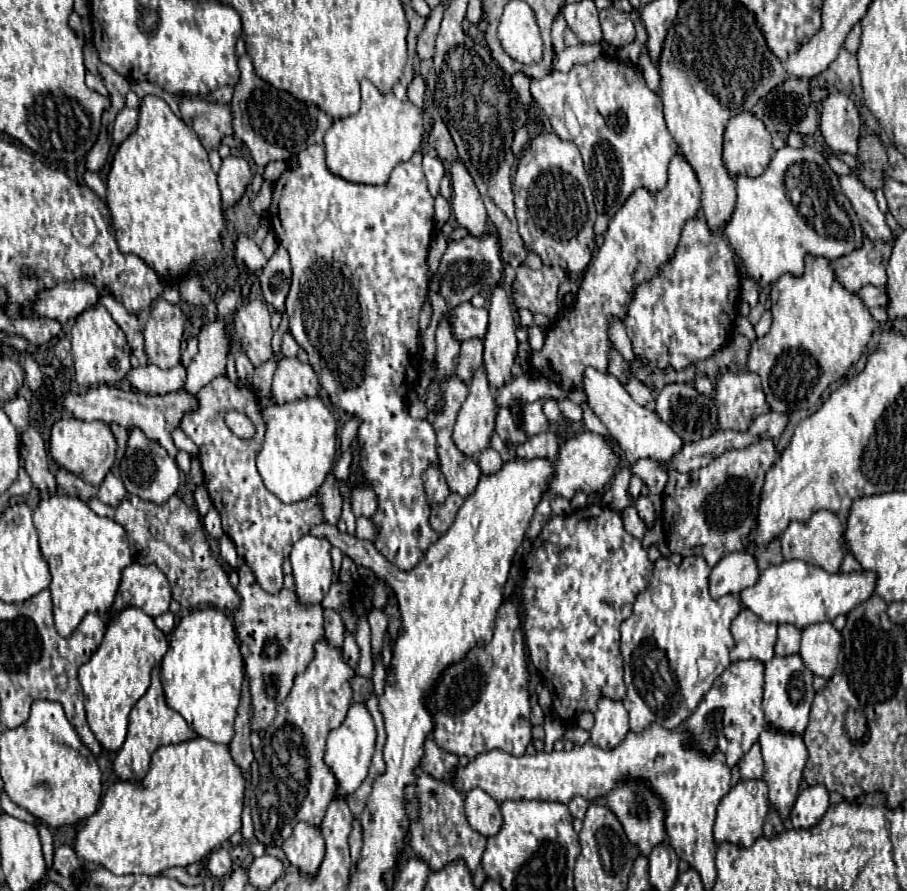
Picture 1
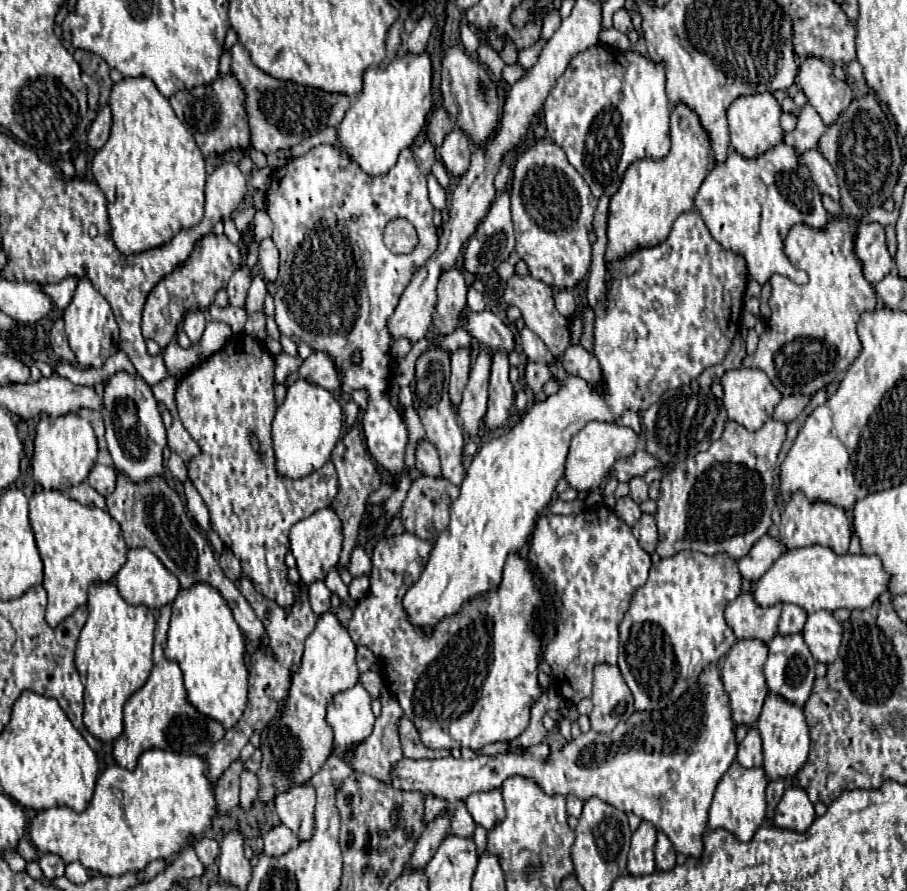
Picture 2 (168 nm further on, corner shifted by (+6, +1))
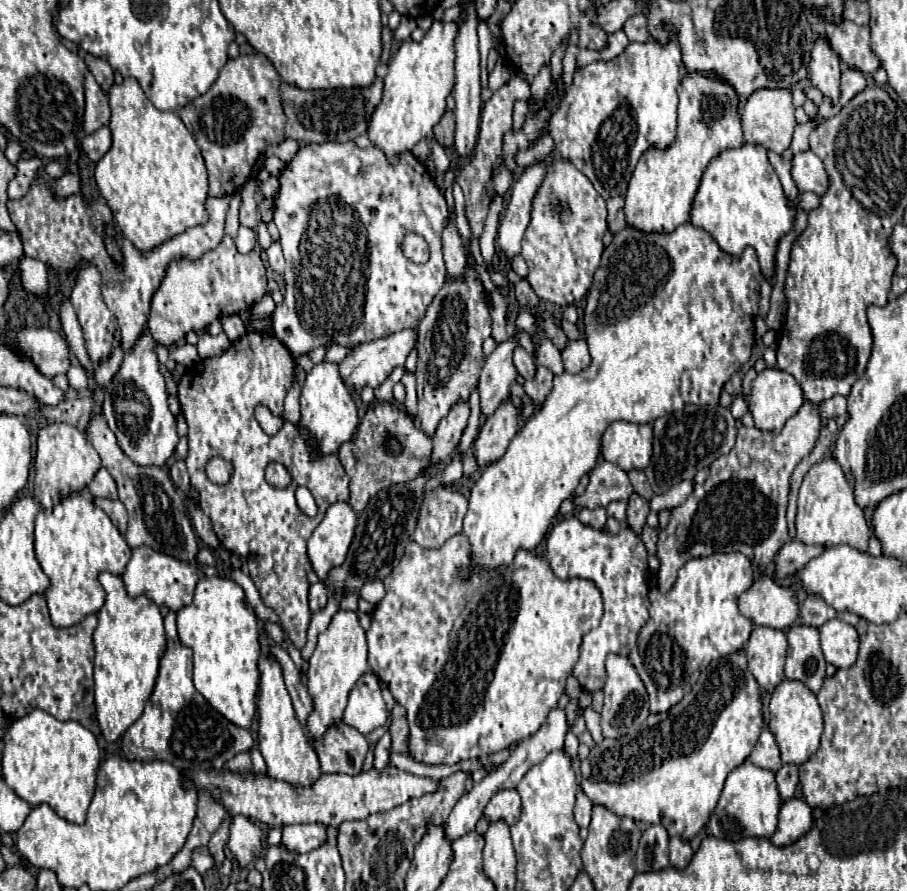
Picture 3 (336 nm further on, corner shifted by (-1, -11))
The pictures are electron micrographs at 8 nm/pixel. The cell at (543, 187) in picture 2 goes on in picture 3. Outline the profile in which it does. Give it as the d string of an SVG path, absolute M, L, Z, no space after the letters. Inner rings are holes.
M558 159L548 165L548 173L532 201L532 217L522 239L522 257L528 265L528 283L534 293L560 307L584 299L602 259L602 237L606 227L606 201L596 193L570 161Z

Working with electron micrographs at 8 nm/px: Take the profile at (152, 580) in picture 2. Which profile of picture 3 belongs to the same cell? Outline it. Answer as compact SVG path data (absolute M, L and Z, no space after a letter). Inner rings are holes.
M140 547L132 551L132 559L126 565L126 571L122 573L122 581L126 585L126 591L130 597L148 597L158 607L168 607L170 611L180 611L184 605L192 603L192 593L196 589L196 581L200 579L198 567L188 565L184 561L176 561L174 557L156 553L154 549Z

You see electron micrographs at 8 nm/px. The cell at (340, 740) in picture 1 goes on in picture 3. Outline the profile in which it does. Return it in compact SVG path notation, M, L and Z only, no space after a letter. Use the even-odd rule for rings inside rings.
M366 673L364 677L360 677L360 681L348 697L344 723L368 737L374 729L386 725L386 721L388 713L378 687L378 677L374 673Z

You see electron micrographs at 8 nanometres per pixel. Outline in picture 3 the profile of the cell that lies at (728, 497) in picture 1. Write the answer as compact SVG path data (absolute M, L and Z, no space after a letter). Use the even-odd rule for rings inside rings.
M810 401L786 421L778 435L742 425L734 449L710 465L708 479L700 489L704 495L690 495L686 503L672 509L666 529L660 531L656 553L660 559L658 587L670 589L672 581L676 581L676 571L684 563L714 553L742 553L754 565L766 569L778 549L788 541L786 505L790 475L812 451L820 427L822 419L816 413L816 403Z

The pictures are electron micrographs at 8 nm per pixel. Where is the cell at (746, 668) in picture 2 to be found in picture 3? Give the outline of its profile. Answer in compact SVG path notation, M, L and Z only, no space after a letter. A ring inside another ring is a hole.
M754 629L744 649L748 659L748 671L760 685L760 693L772 693L784 679L786 659L786 635L778 629Z

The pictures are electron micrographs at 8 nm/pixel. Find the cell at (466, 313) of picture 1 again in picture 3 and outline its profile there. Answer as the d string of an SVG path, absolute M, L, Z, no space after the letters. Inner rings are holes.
M518 345L518 347L514 349L514 357L512 357L512 359L514 359L514 367L516 367L516 371L522 375L525 380L534 378L537 366L534 365L534 357L530 357L530 355L524 351L524 347Z

